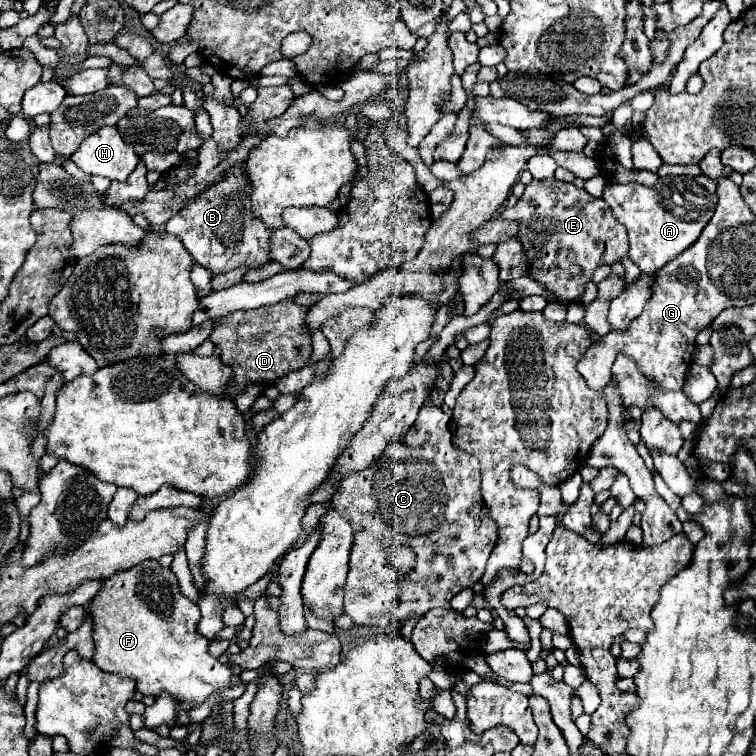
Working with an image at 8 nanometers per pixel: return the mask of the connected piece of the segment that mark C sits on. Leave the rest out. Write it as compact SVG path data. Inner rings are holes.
M426 402L420 408L416 422L410 426L402 442L384 448L378 460L366 470L352 472L340 480L332 504L354 528L354 546L350 552L350 572L344 586L344 612L362 626L392 628L402 624L410 614L424 616L432 608L450 608L450 600L464 588L480 582L492 546L496 544L498 530L484 510L482 526L482 494L480 494L480 462L476 456L460 452L450 434L450 416L436 404ZM408 546L416 554L414 570L398 574L390 564L388 548Z

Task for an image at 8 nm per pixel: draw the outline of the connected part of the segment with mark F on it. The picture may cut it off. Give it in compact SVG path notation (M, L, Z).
M144 560L128 570L118 572L116 576L106 578L104 590L100 590L100 594L92 600L88 610L94 618L94 664L104 672L136 680L136 688L144 696L158 698L162 692L168 692L178 702L200 706L208 702L210 696L218 690L230 688L232 670L228 664L222 664L208 652L210 640L196 632L200 610L180 592L178 580L170 568L164 568L154 560Z

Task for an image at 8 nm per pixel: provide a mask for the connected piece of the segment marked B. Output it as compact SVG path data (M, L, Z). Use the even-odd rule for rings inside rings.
M236 162L236 166L230 166L196 198L182 202L178 214L166 222L166 232L176 234L184 242L184 248L192 254L192 258L212 274L222 274L238 266L256 268L270 262L270 230L264 222L260 222L260 218L254 216L252 182L248 180L244 162Z

